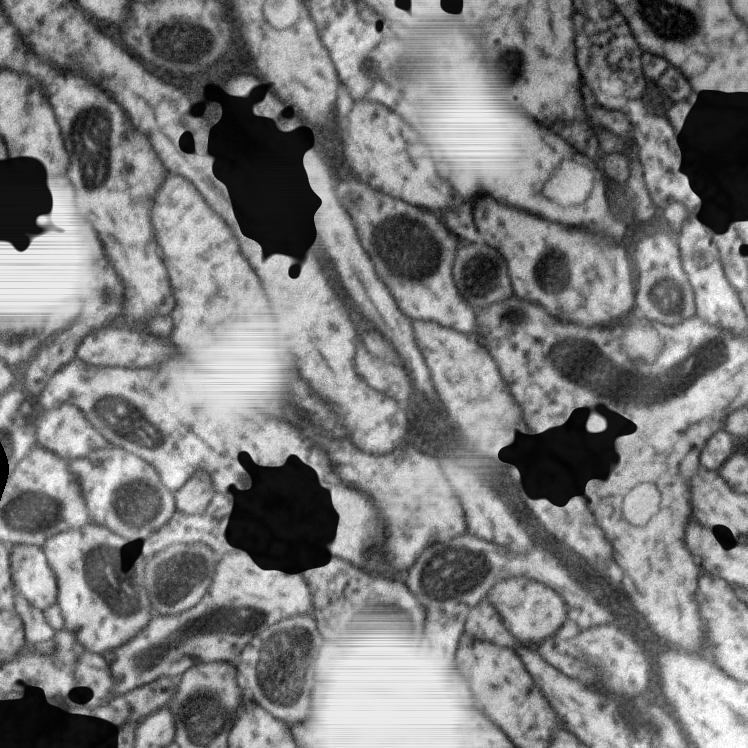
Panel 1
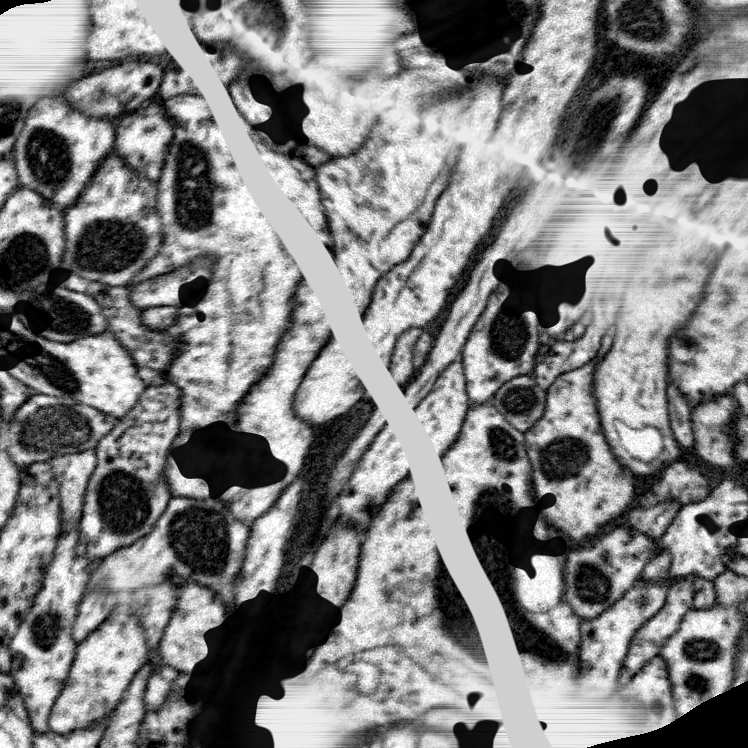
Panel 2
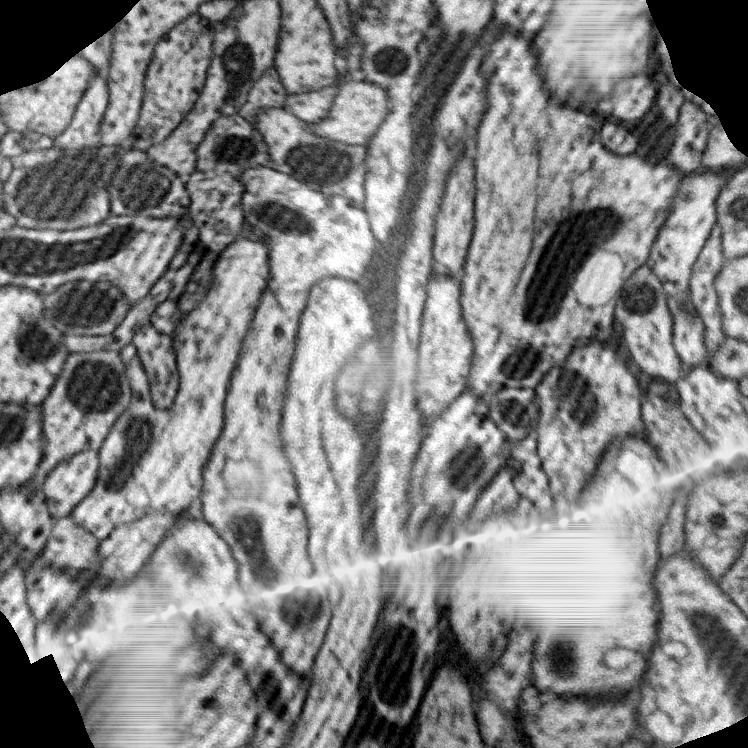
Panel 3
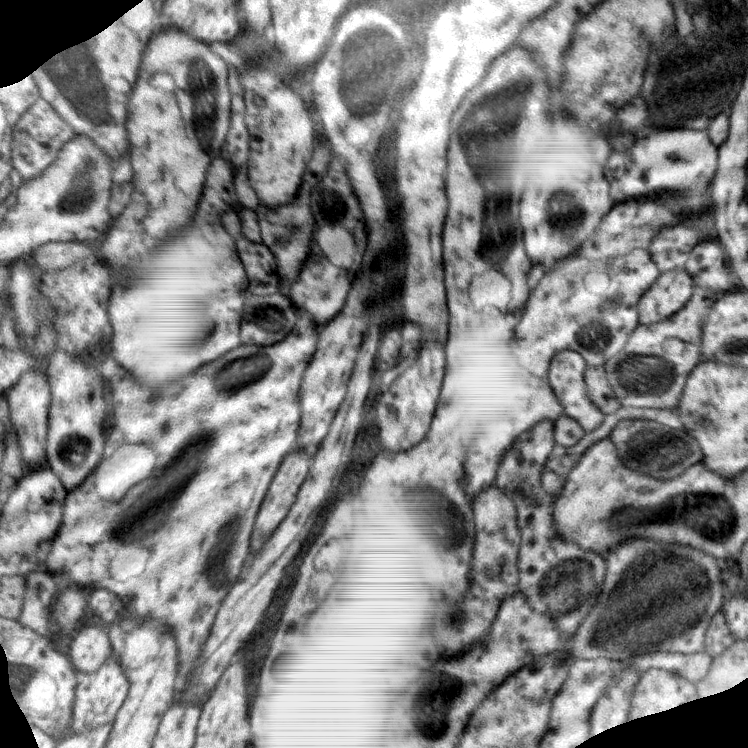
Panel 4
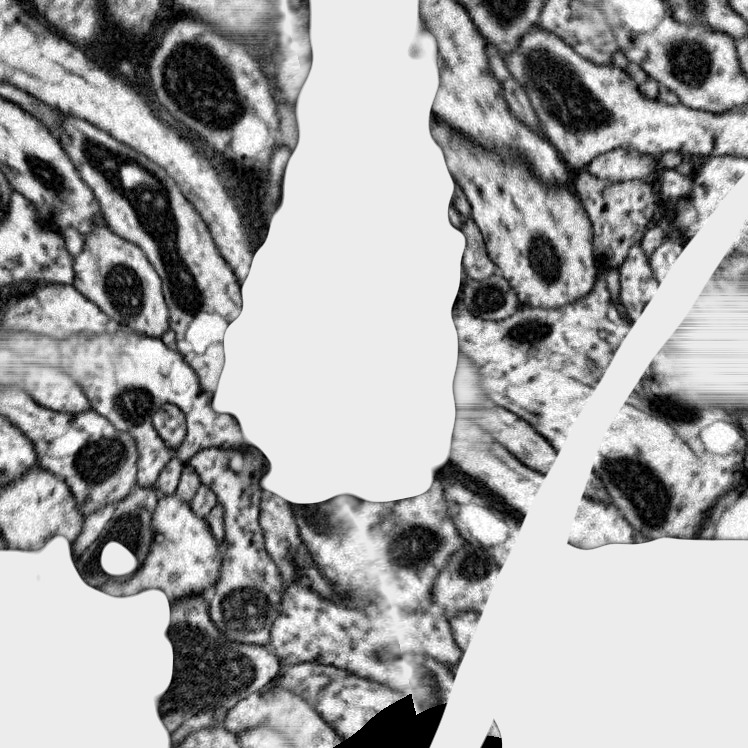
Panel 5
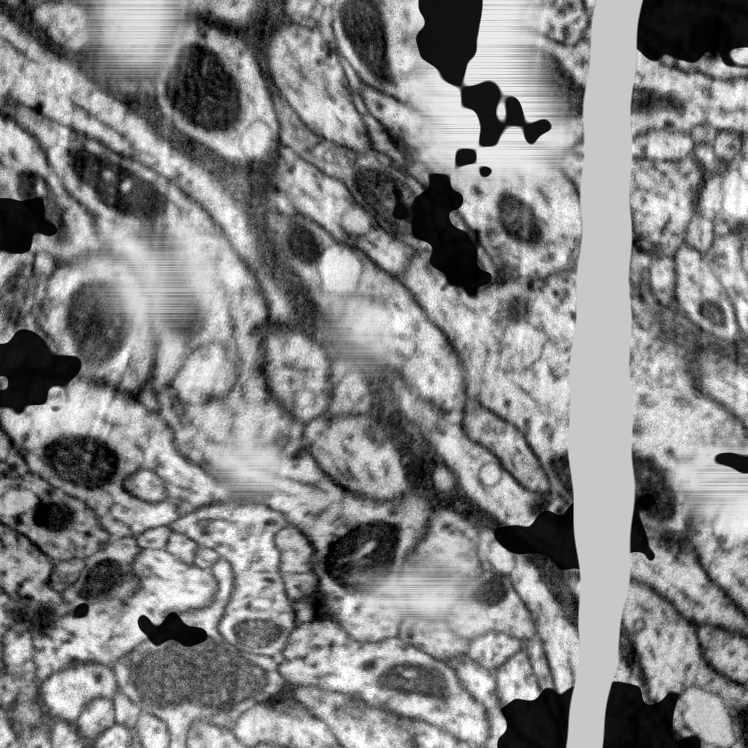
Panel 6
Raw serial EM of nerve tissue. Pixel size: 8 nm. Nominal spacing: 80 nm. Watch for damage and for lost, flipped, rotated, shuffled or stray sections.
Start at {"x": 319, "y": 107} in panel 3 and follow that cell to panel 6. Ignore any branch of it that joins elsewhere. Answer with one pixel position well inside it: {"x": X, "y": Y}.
{"x": 488, "y": 652}

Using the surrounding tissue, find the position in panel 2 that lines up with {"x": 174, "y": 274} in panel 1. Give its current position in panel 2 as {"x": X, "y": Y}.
{"x": 376, "y": 143}

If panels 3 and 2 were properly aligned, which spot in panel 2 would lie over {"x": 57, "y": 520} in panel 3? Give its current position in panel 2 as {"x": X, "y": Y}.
{"x": 157, "y": 93}

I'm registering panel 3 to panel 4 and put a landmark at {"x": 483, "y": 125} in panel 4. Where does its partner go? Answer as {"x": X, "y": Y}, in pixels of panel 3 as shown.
{"x": 305, "y": 616}

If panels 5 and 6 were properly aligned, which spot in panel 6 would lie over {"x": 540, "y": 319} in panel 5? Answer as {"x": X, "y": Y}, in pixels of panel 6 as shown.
{"x": 524, "y": 295}

